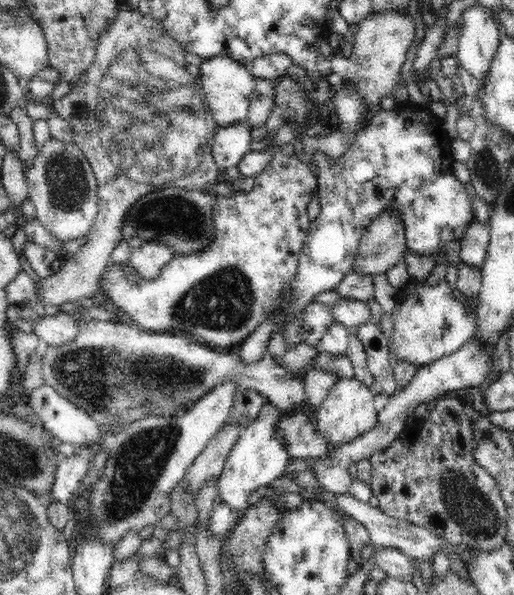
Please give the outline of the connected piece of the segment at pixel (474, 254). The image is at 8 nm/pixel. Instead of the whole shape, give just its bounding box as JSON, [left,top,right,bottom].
[460,219,489,269]

